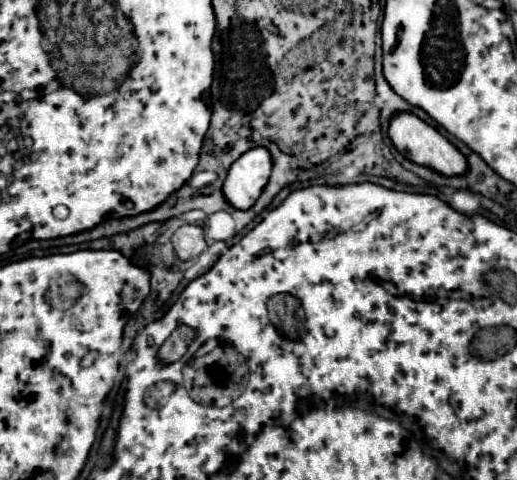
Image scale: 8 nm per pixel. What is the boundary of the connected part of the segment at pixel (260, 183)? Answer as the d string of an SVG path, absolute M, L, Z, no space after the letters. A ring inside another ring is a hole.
M252 148L244 152L228 170L222 192L230 206L248 210L268 184L272 170L272 156L266 148Z

